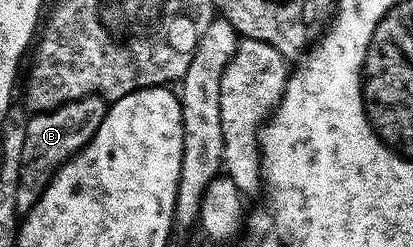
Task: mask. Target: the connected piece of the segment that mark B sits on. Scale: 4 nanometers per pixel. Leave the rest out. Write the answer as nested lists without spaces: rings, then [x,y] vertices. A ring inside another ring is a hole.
[[[95,94],[53,108],[51,112],[35,112],[27,119],[20,178],[16,186],[16,206],[19,213],[25,214],[34,207],[59,168],[92,139],[96,130],[100,130],[100,122],[104,122],[107,107],[107,101]]]

